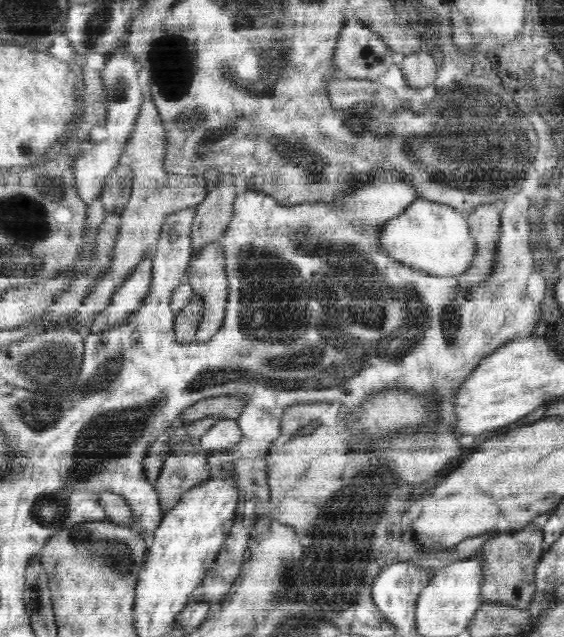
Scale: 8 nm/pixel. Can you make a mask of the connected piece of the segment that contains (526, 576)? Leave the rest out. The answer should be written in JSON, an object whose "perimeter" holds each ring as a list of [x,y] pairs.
{"perimeter":[[[535,523],[525,525],[521,531],[498,534],[487,541],[479,552],[483,557],[483,582],[480,585],[483,603],[527,610],[537,592],[535,569],[545,551],[543,532]]]}

